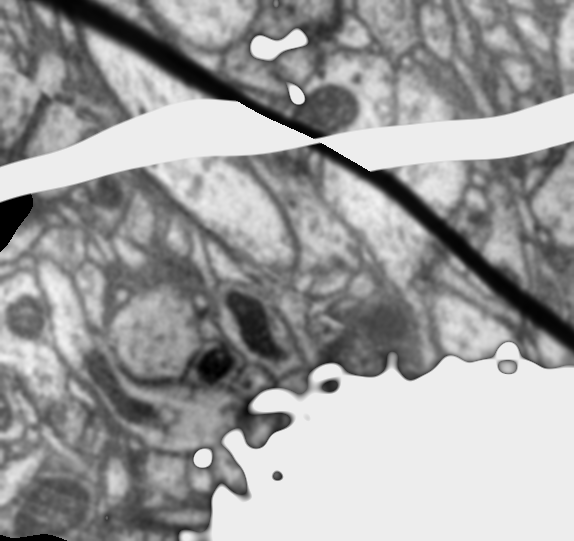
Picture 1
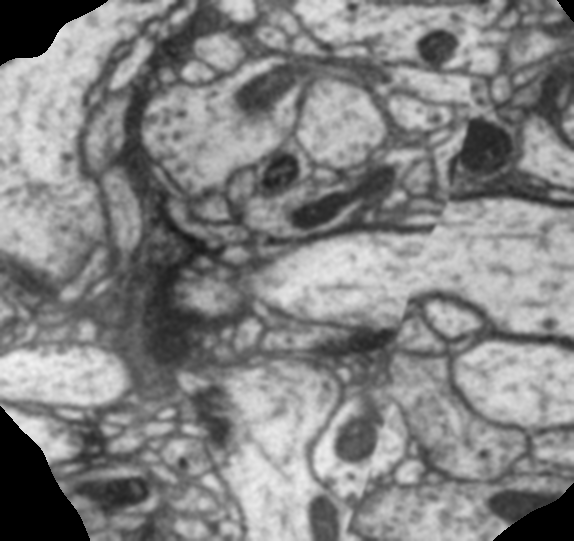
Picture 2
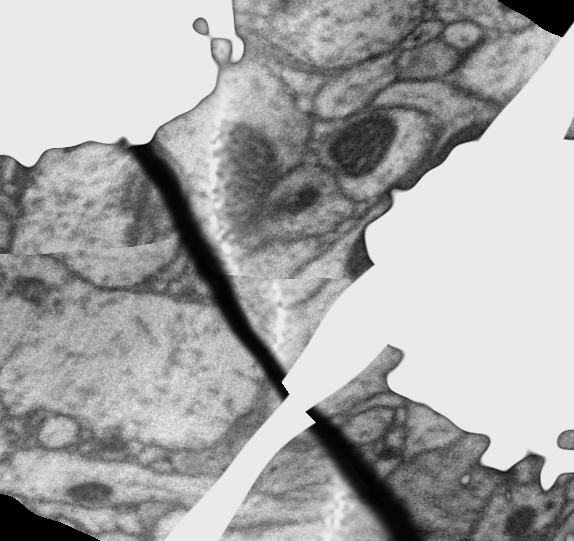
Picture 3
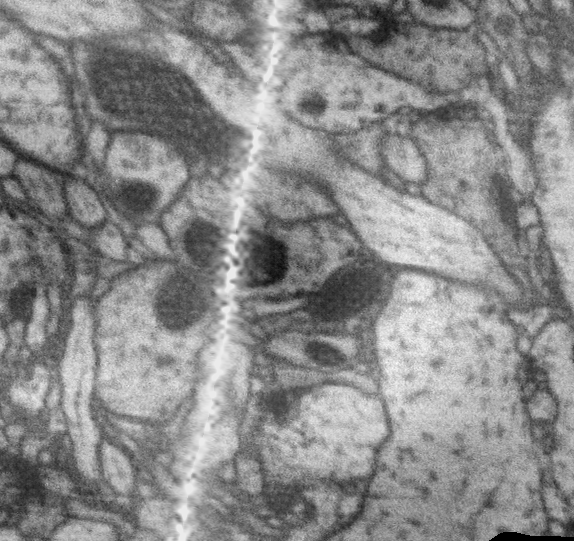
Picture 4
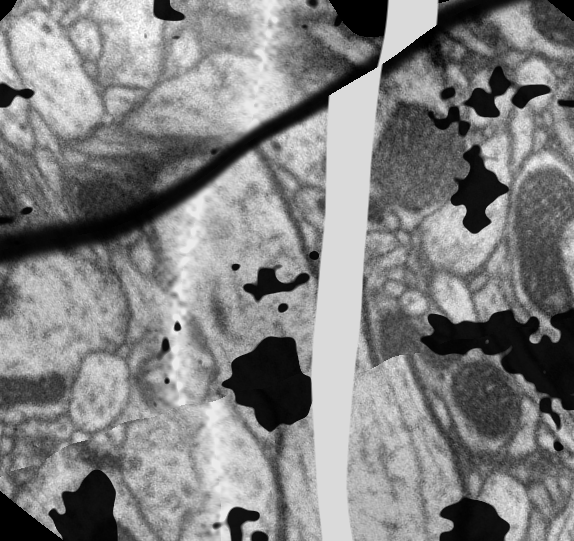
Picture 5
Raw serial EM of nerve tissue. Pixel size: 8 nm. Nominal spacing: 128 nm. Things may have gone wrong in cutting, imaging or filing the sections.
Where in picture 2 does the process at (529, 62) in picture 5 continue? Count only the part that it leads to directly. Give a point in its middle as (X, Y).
(238, 6)

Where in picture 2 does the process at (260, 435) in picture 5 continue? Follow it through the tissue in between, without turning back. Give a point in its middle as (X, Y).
(451, 320)

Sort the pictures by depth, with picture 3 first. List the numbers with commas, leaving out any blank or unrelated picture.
3, 4, 1, 2, 5

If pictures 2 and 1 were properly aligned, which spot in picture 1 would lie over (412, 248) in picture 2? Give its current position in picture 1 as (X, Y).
(183, 191)

